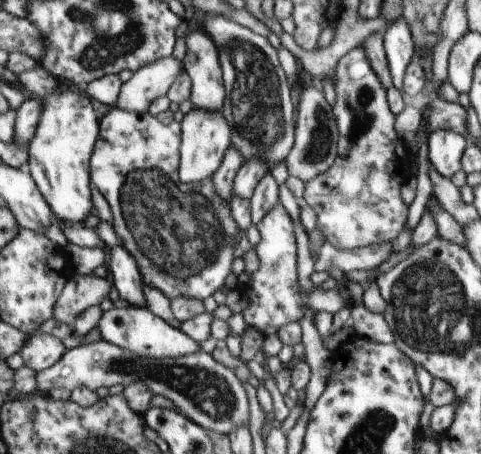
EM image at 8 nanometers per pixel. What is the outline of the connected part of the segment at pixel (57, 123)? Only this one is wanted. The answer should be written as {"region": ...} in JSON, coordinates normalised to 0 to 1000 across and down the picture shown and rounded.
{"region":[[[114,203],[87,225],[94,225],[94,247],[67,308],[64,352],[56,370],[67,377],[116,480],[139,498],[173,493],[198,467],[191,352],[208,311],[212,269],[206,269],[193,220],[185,238],[164,203]]]}

